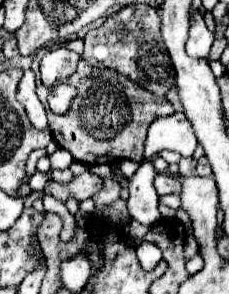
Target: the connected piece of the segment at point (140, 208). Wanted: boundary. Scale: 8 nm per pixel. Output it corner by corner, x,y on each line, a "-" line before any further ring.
151,161
141,163
139,171
129,179
129,199
127,199
127,211
129,215
139,221
141,225
153,227
159,219
161,213
157,209
159,203
159,195
153,187
153,179
155,179
157,171
151,165

